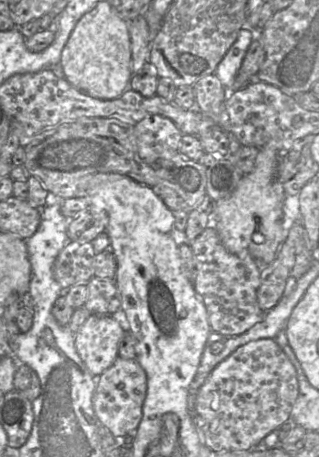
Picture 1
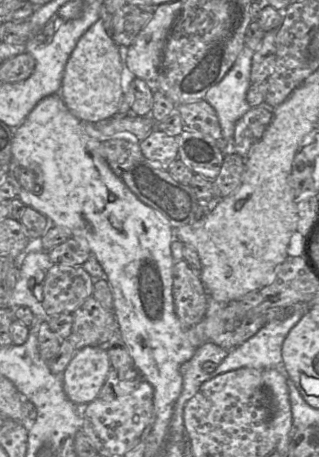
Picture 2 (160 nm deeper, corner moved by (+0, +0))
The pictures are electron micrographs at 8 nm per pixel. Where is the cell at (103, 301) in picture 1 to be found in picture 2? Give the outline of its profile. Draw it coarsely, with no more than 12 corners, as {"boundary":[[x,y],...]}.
{"boundary":[[90,296],[73,313],[75,352],[104,347],[117,329],[113,311]]}

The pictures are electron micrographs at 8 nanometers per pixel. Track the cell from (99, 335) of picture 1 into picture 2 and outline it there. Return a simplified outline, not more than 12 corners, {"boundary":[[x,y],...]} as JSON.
{"boundary":[[105,347],[76,351],[62,374],[80,408],[100,393],[111,369]]}

